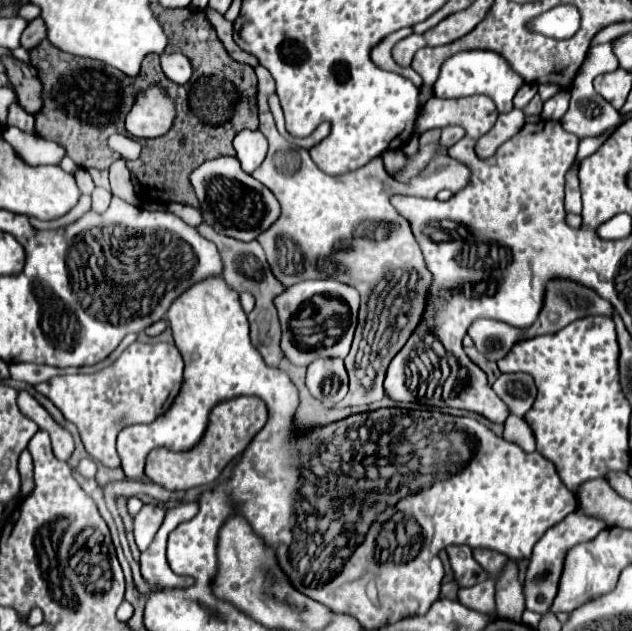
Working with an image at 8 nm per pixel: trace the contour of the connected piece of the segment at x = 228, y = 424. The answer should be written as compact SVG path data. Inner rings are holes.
M237 397L223 401L213 407L209 415L209 427L205 431L203 441L185 453L173 453L167 449L155 449L147 457L147 477L153 479L157 485L171 489L171 491L187 491L191 487L201 487L217 481L221 471L243 453L243 449L251 443L251 439L263 429L267 423L267 405L259 397Z

